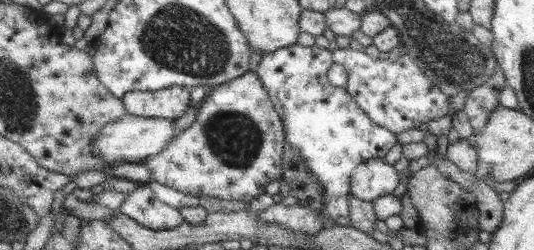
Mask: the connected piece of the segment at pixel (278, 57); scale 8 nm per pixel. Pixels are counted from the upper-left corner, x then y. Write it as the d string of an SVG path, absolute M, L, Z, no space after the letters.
M296 44L264 53L256 75L260 76L283 120L287 144L297 152L309 173L316 177L324 193L325 216L346 227L351 221L349 198L354 169L365 160L384 158L397 143L397 138L390 130L374 124L345 88L330 84L327 73L334 64L330 50Z

